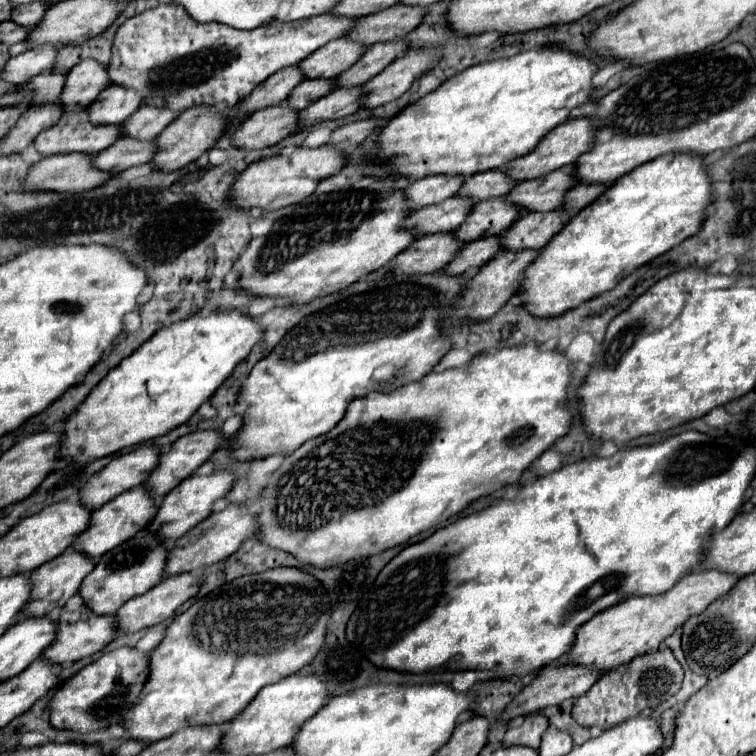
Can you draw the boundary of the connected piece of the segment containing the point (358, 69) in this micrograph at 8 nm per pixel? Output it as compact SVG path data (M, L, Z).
M382 42L382 44L374 44L374 46L368 48L366 54L362 54L360 62L354 68L344 70L336 78L336 86L346 86L346 88L362 86L372 76L376 76L388 62L396 60L404 52L406 52L406 42Z

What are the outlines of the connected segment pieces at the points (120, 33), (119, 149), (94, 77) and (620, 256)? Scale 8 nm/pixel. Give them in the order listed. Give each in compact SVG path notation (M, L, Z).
M160 4L138 16L128 18L114 36L112 58L110 58L110 80L112 84L136 90L144 106L170 108L174 112L188 110L192 106L212 106L218 112L234 108L244 96L248 96L258 84L262 84L270 74L296 66L300 60L310 56L320 46L330 40L342 38L354 24L354 18L342 18L332 14L320 14L304 18L298 22L272 22L254 30L236 30L224 24L200 24L184 14L184 8L176 4Z
M118 138L116 144L108 146L106 150L98 152L92 158L92 166L102 172L124 172L126 168L140 166L150 162L150 158L156 154L154 142L142 142L142 140L132 140L132 138Z
M82 60L68 72L60 104L64 112L78 112L96 100L96 96L110 84L108 72L96 60Z
M666 154L620 176L588 208L572 216L542 248L518 284L522 306L536 318L556 318L612 290L638 266L694 236L710 204L712 180L696 154Z

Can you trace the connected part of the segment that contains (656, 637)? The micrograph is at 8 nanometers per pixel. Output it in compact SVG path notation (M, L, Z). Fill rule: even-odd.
M698 570L680 578L668 592L660 596L628 598L596 614L576 630L576 640L566 654L566 664L578 664L590 670L598 668L600 672L608 672L632 662L632 658L636 656L658 650L660 642L664 642L678 626L682 626L688 616L704 612L704 608L718 596L724 596L736 584L736 580L738 576L734 574L724 574L718 570Z

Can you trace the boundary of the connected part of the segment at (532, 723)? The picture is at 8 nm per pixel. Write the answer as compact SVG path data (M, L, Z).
M542 712L528 714L520 726L510 726L504 736L504 746L530 746L540 748L540 738L548 728L548 718Z

